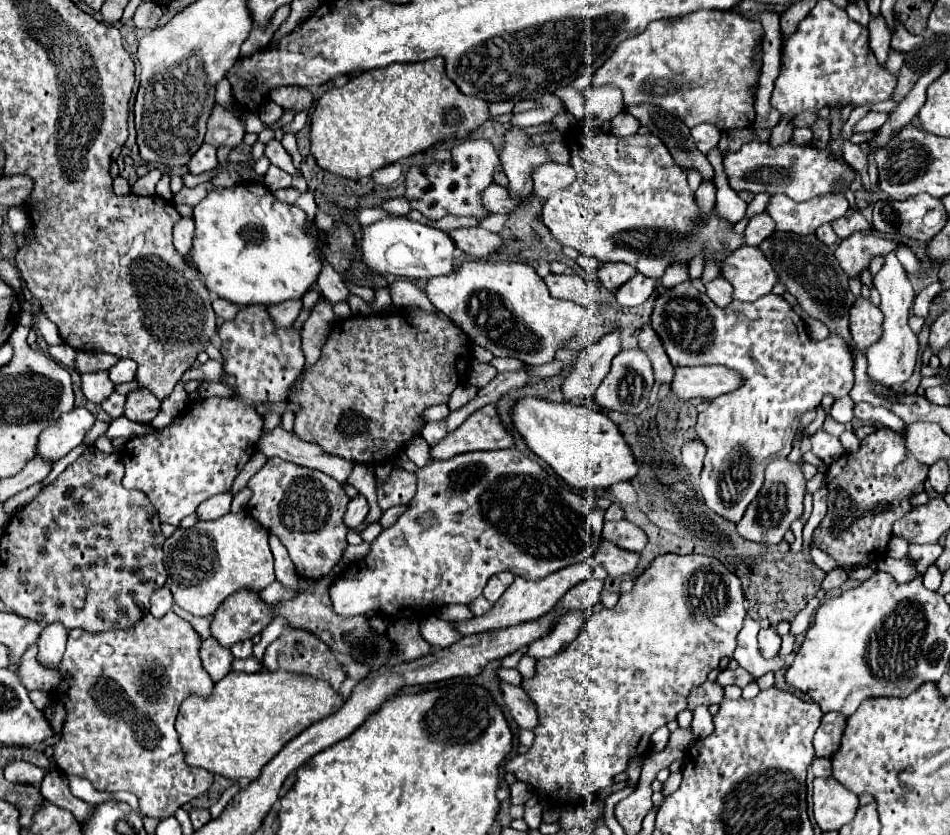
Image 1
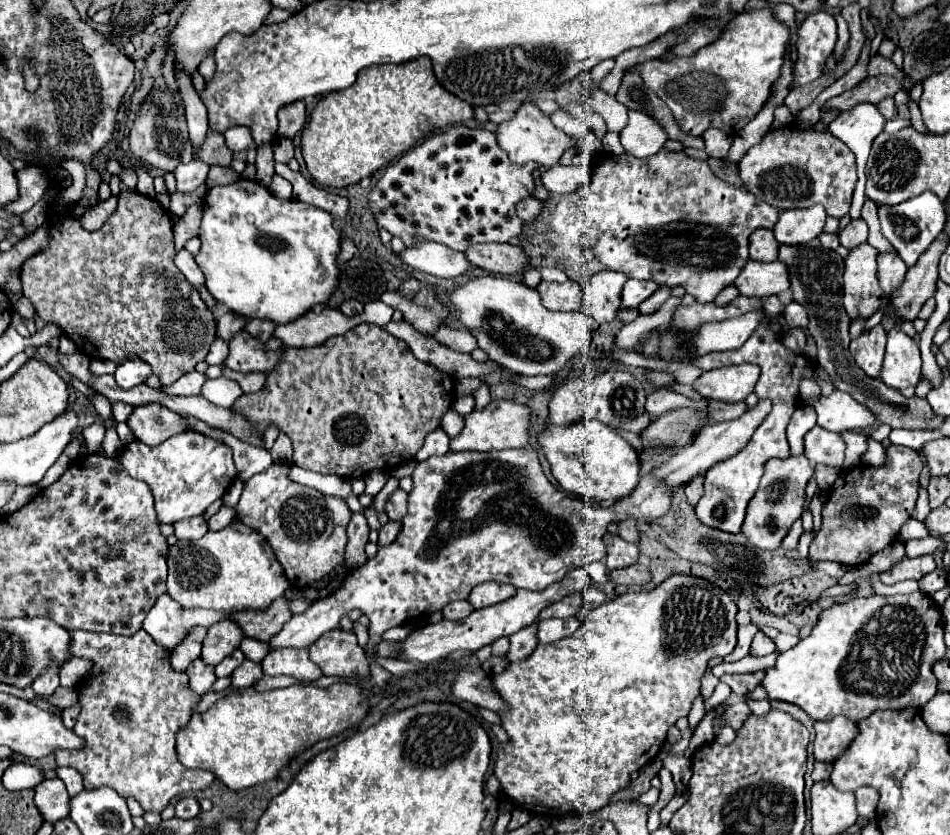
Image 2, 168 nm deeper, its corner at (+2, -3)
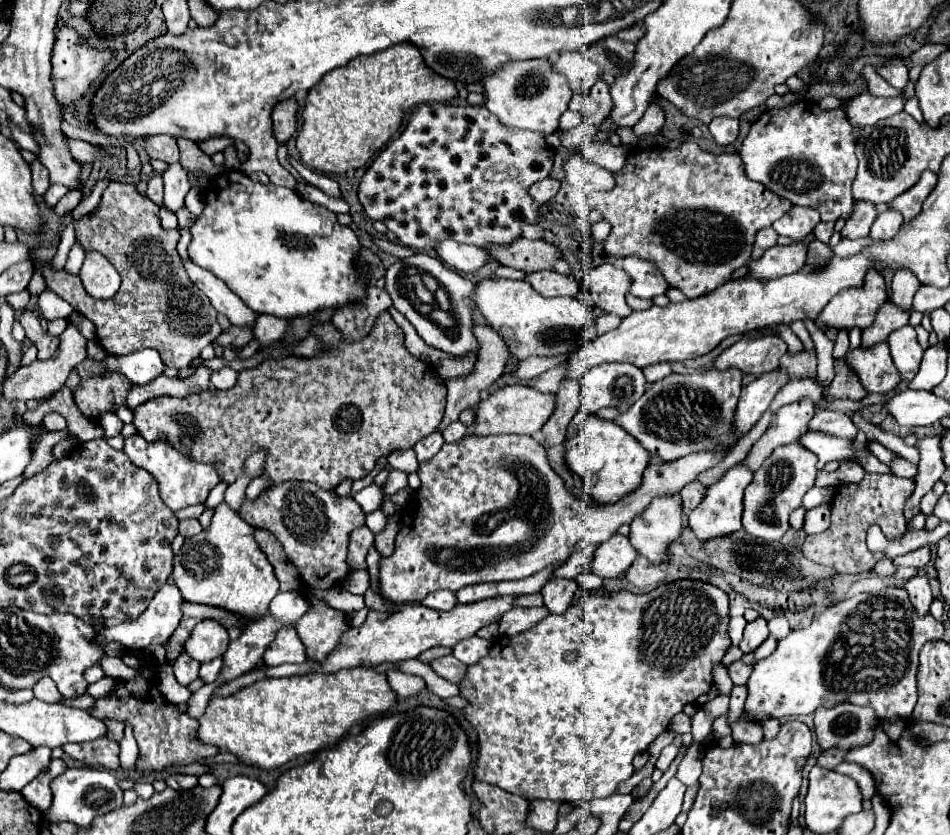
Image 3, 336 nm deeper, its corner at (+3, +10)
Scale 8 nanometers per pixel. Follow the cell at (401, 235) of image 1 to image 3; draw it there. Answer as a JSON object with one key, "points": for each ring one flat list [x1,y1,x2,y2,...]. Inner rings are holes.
{"points":[[444,239,436,243,436,255,442,259,442,263,450,269,456,269,460,273,472,273,478,271,486,261,488,255,484,249,476,245,464,245,454,239]]}

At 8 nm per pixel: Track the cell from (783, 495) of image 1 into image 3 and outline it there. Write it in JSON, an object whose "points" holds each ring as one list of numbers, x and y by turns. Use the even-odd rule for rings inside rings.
{"points":[[800,443,782,445,764,459,762,467,754,473,752,483,744,491,744,515,742,525,754,537,764,541,780,541,788,531,788,515,800,507,802,495,814,485,816,479,816,455]]}

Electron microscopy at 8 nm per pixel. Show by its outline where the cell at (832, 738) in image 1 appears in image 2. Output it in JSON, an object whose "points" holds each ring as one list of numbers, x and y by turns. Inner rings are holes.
{"points":[[835,716,825,722,815,722,815,748,813,756,819,762,835,762,845,754,853,738,859,734,857,724,845,716]]}

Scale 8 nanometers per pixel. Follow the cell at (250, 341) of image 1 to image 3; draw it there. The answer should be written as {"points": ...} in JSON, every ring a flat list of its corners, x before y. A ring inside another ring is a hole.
{"points":[[136,433,136,435,126,437,122,451,130,457,130,461,136,467,144,467,148,473,154,475,154,479,158,483,158,489,160,489,160,497,162,497,162,501,172,511,184,509,188,505,204,503,206,497,208,497,208,493,212,491,212,487,216,487,222,481,222,477,216,471,216,465,214,463,198,463,192,457,188,457,188,455,180,453,178,449,174,449,168,441,162,441,162,439,150,443,150,441,142,439]]}

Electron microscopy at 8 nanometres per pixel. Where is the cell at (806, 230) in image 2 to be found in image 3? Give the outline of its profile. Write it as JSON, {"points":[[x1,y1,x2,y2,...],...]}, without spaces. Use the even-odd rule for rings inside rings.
{"points":[[794,205,788,213,784,213,778,221,774,221,774,229,778,235,802,241,806,235,812,233,816,223,820,221,820,213,812,207,798,207]]}

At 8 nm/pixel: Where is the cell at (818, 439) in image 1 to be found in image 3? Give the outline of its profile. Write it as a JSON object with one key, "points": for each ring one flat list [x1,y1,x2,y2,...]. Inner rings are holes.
{"points":[[816,411,816,415,808,423,808,429,844,439,854,439,858,433,852,419,846,413,838,413,838,411]]}

